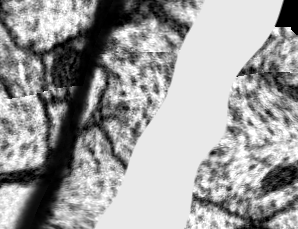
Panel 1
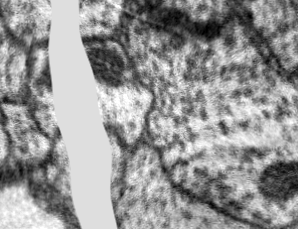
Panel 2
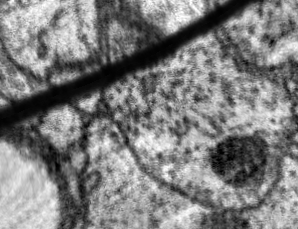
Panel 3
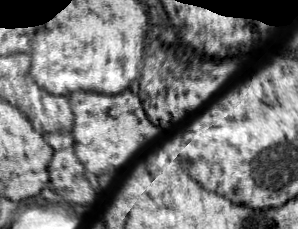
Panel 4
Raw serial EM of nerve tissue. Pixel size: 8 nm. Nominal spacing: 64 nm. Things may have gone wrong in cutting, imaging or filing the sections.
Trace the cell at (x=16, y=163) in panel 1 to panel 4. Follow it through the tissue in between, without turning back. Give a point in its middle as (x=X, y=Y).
(x=21, y=153)

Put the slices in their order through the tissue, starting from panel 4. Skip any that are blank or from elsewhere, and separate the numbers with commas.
4, 3, 2, 1

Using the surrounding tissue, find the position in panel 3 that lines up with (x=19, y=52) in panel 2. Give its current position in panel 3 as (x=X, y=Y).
(x=36, y=79)

